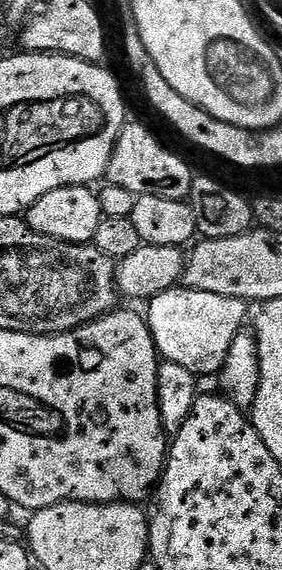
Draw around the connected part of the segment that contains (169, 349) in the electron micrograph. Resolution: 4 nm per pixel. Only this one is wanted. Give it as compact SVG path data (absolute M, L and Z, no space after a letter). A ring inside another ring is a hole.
M178 284L159 296L148 299L149 331L158 355L171 364L187 368L187 372L204 376L220 371L235 336L246 329L245 317L251 314L250 303L231 296L215 296L215 292L199 292Z

